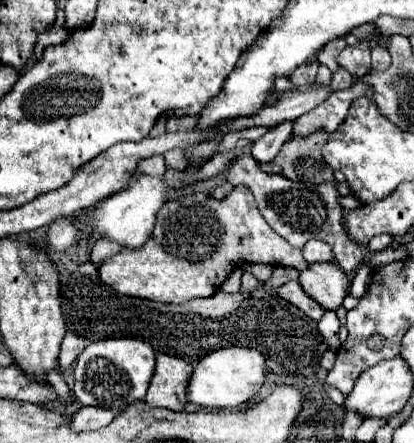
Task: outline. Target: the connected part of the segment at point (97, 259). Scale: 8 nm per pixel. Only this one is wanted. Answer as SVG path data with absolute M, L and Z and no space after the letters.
M95 242L93 250L91 250L91 262L99 268L103 264L103 260L115 256L115 252L119 252L119 246L111 246L111 242Z

